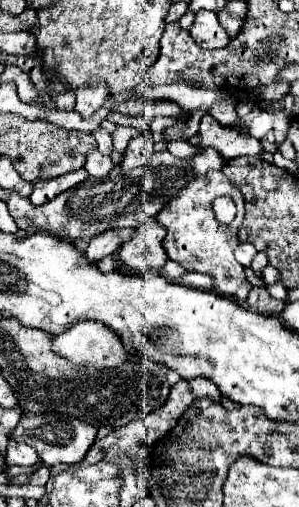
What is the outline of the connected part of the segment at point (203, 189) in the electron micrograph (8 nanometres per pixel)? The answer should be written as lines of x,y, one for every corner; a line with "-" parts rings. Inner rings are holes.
208,170
206,176
190,182
180,196
160,210
156,220
166,228
164,250
170,260
178,262
188,272
202,272
214,278
214,290
222,296
232,296
238,304
244,304
252,286
244,276
244,266
236,262
234,248
238,246
238,228
244,220
244,198
236,186
220,172
-
216,196
230,196
238,208
236,220
230,224
220,224
212,212
212,200

